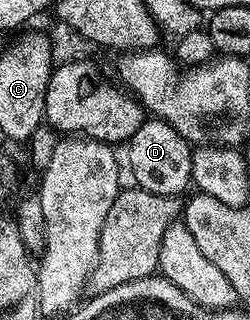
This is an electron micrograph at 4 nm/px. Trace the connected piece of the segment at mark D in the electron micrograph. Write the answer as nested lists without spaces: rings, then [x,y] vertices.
[[[149,117],[126,143],[126,166],[132,169],[131,181],[146,192],[158,192],[158,196],[183,195],[183,190],[192,186],[193,149],[193,143],[186,141],[170,124]]]

